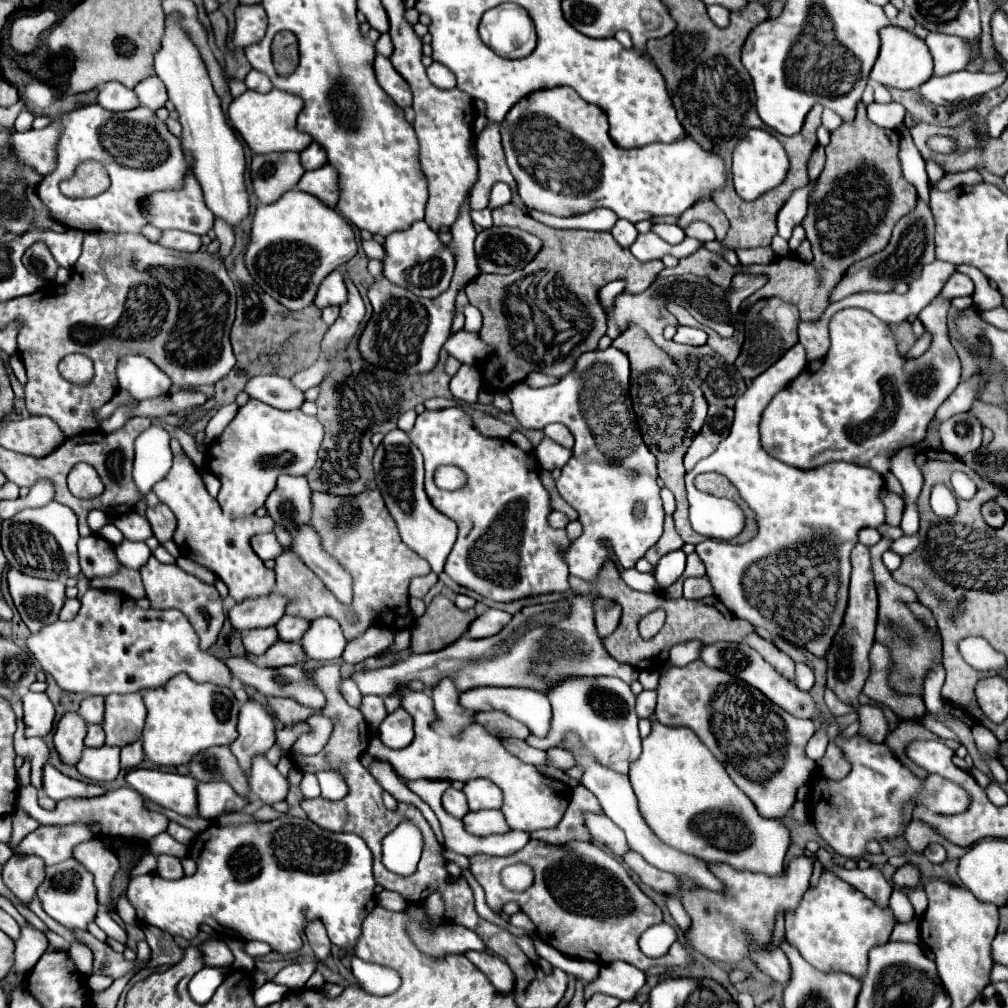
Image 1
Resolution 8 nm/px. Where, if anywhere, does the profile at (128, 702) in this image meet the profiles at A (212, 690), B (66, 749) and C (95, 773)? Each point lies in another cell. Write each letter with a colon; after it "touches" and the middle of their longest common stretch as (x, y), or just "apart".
A: touches (146, 714)
B: apart
C: touches (112, 744)

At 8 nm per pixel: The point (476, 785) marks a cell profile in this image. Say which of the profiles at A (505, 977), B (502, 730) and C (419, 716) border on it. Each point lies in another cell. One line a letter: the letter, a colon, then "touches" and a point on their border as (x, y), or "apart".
A: apart
B: apart
C: touches (493, 783)

